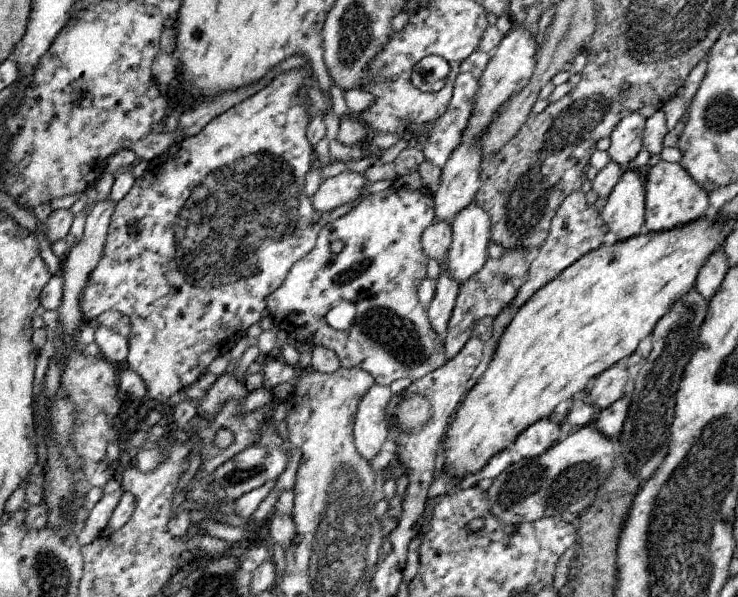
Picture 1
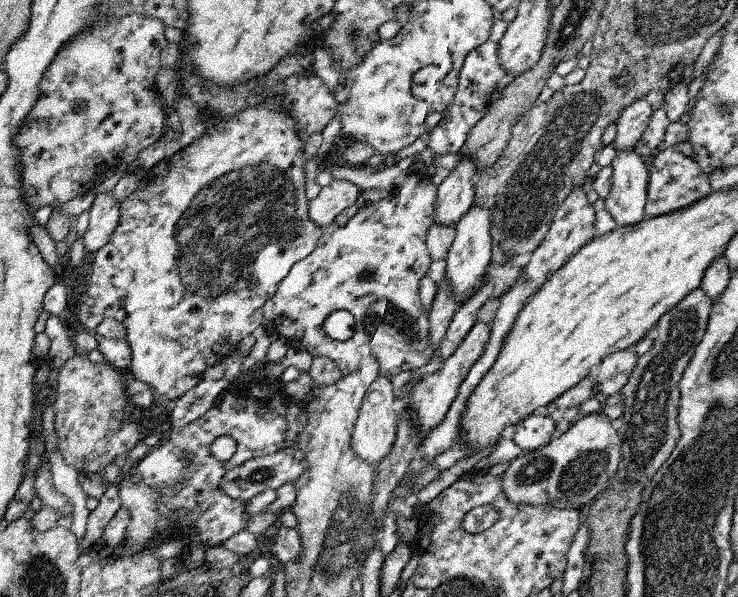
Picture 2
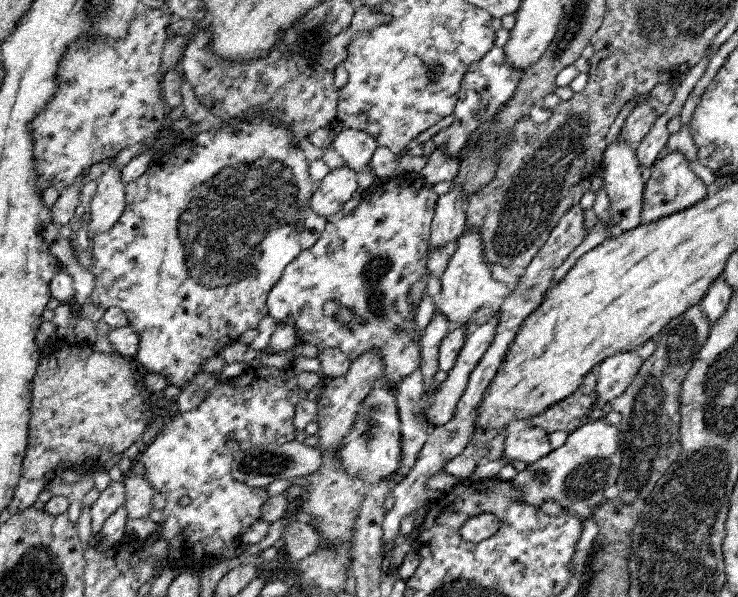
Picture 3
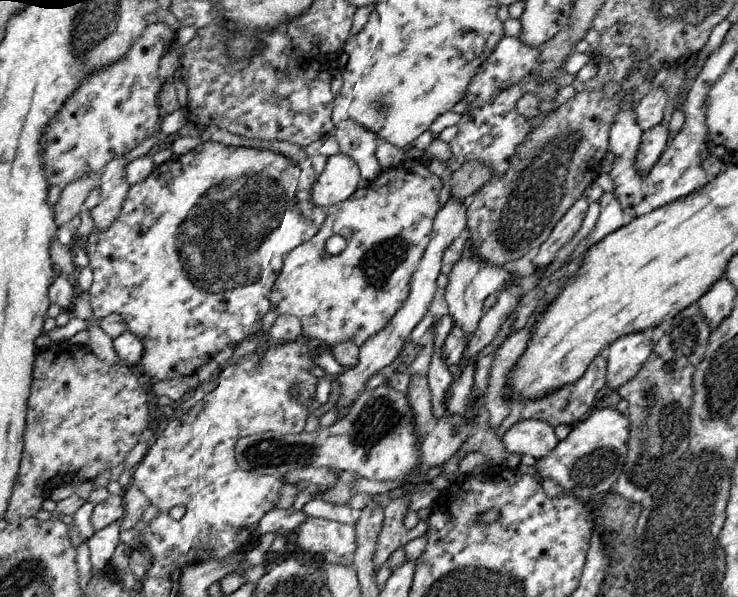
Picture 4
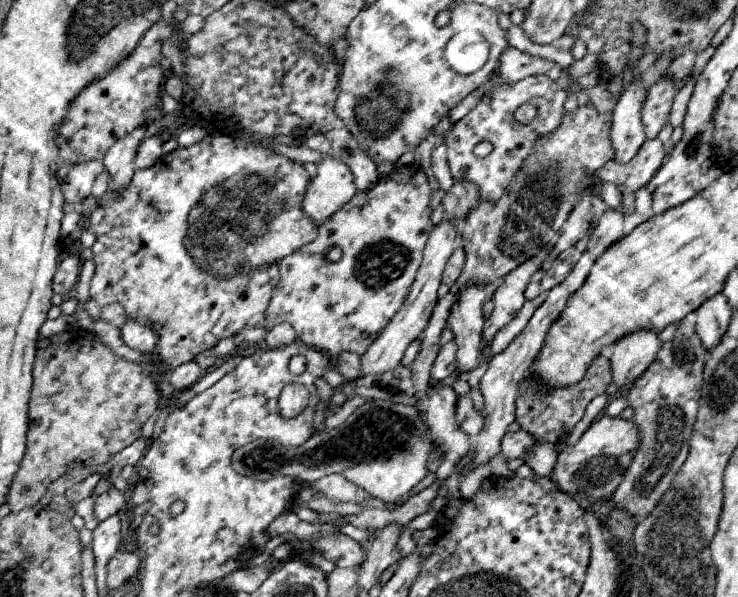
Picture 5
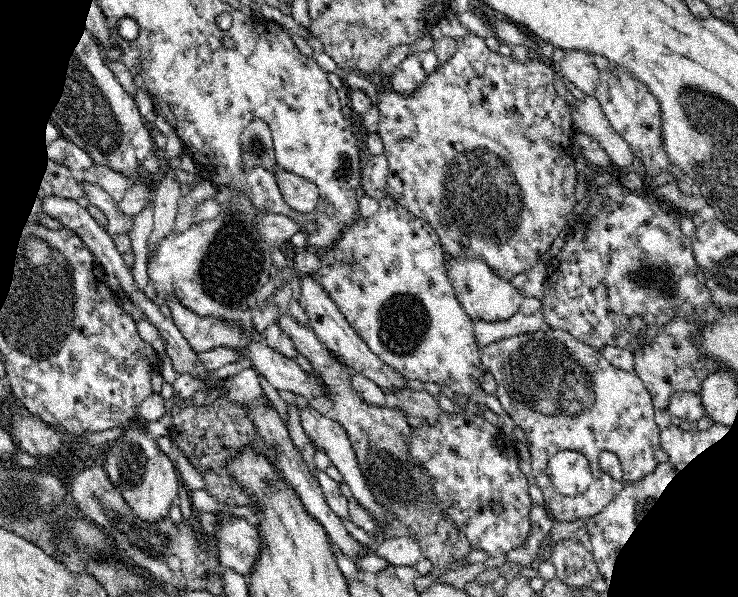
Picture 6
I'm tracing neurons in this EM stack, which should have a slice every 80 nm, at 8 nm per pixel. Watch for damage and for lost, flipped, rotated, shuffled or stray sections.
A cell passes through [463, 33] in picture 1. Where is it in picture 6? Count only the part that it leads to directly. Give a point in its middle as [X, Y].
[564, 395]

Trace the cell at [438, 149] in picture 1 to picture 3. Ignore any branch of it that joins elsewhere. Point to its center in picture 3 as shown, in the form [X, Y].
[487, 87]

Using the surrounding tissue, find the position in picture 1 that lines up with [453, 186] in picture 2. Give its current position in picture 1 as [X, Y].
[450, 195]

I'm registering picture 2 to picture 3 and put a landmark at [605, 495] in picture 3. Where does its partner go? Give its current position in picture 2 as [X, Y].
[608, 486]

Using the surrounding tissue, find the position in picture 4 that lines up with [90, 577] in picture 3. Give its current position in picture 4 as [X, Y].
[87, 586]

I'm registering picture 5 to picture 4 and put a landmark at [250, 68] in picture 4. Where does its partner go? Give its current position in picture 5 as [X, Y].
[253, 59]

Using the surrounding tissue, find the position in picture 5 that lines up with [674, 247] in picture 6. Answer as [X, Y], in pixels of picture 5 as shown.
[219, 28]

